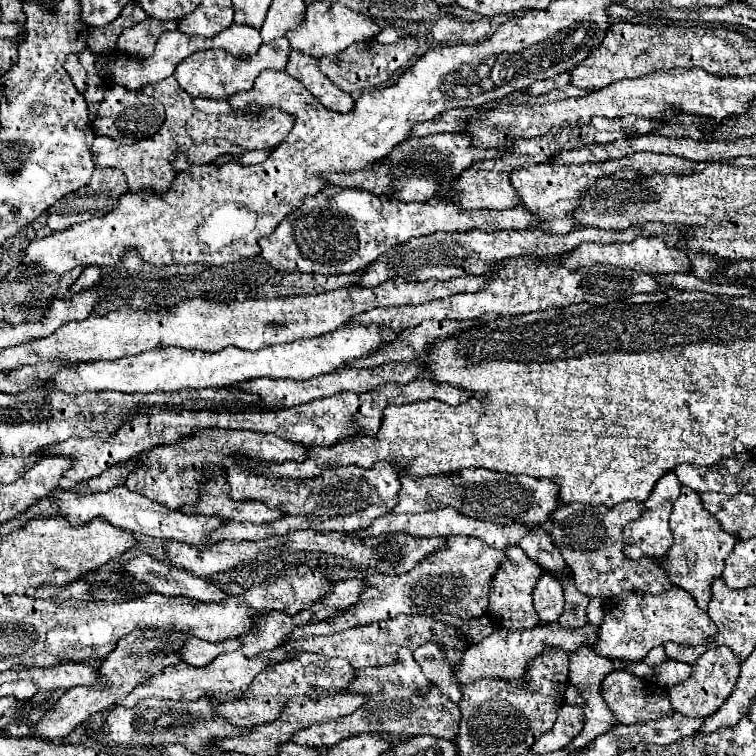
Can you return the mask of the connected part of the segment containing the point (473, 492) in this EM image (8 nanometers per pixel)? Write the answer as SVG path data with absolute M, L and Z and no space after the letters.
M462 470L458 474L450 476L424 476L424 478L400 478L400 502L394 508L396 514L422 514L428 510L438 510L444 506L454 506L456 510L462 510L462 514L486 520L494 524L530 524L530 526L542 526L546 524L550 512L554 512L560 504L558 500L558 484L554 484L548 478L532 478L526 474L504 474L494 470Z

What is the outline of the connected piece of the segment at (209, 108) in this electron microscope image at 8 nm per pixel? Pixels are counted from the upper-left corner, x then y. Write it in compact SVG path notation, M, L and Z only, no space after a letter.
M196 97L193 100L195 107L206 114L226 114L230 108L228 102L218 102L218 100L212 100L209 98Z

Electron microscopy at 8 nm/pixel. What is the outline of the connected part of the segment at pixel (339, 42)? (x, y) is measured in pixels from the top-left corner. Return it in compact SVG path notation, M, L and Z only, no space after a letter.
M312 2L306 6L304 18L300 22L298 28L290 30L290 34L286 34L290 46L294 50L300 50L304 54L316 54L320 56L330 56L330 54L338 54L342 50L346 50L350 44L360 42L360 40L370 40L379 34L381 29L375 23L372 16L368 14L360 14L354 12L342 4L328 4L328 2Z

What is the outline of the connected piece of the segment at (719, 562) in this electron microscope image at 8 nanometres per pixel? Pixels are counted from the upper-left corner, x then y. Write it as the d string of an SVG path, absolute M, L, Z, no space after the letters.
M682 486L680 498L674 502L670 516L670 530L674 534L674 546L668 550L666 556L656 558L656 562L666 564L672 584L692 594L696 604L706 612L712 600L712 582L722 576L724 560L734 548L736 540L730 534L726 534L720 528L720 524L702 508L700 496L688 486Z

